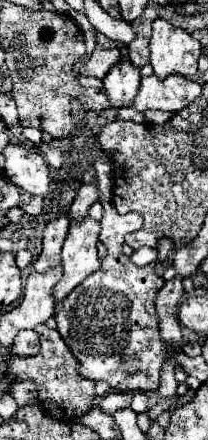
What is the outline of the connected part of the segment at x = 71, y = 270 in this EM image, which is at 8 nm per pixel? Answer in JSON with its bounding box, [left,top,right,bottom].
[53,217,101,299]

